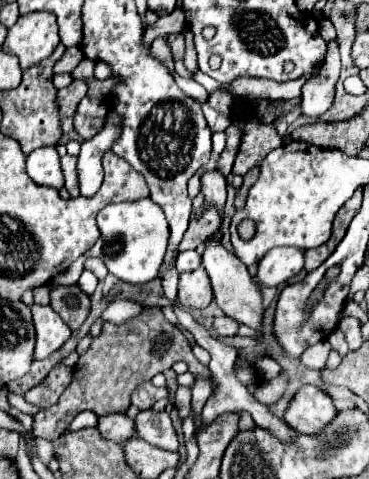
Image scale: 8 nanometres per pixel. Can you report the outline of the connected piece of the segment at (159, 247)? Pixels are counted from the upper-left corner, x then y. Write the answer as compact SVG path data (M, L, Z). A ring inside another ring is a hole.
M149 198L109 204L97 214L97 226L101 230L101 238L89 254L101 258L113 276L127 284L145 284L157 278L169 240L167 220L159 204Z

